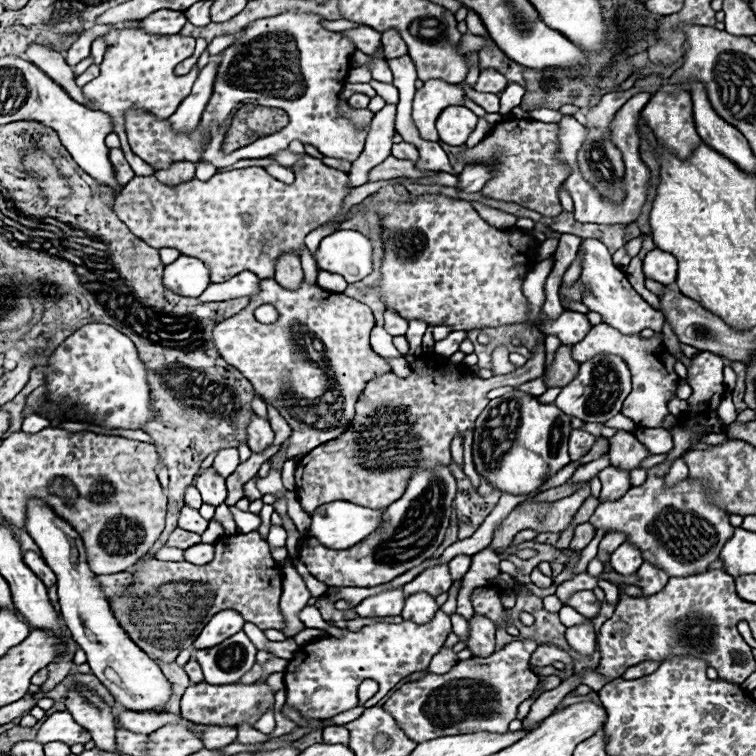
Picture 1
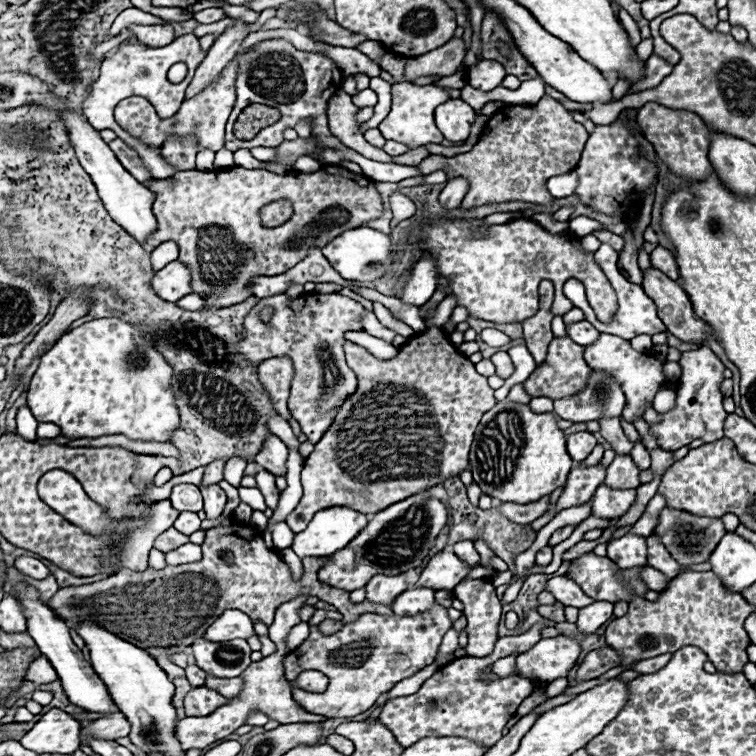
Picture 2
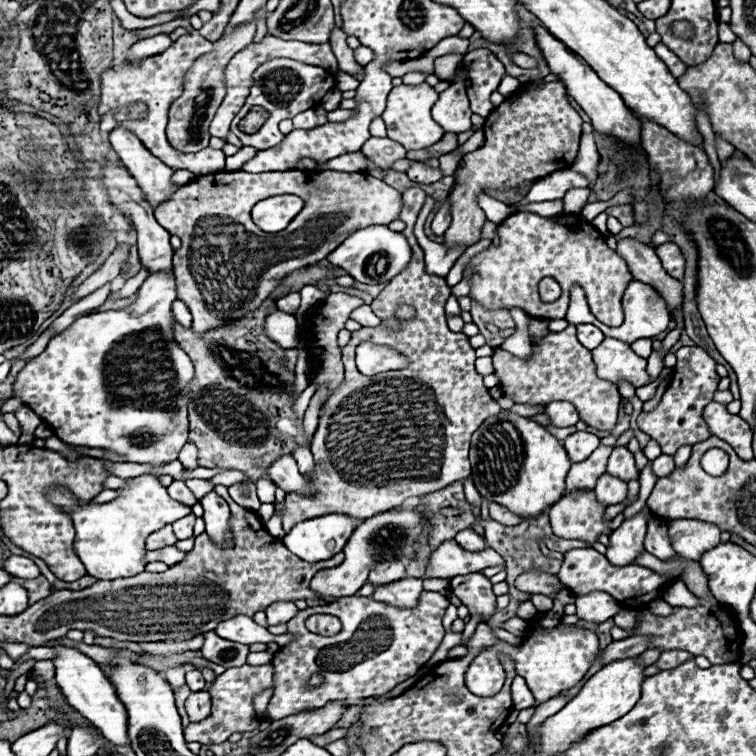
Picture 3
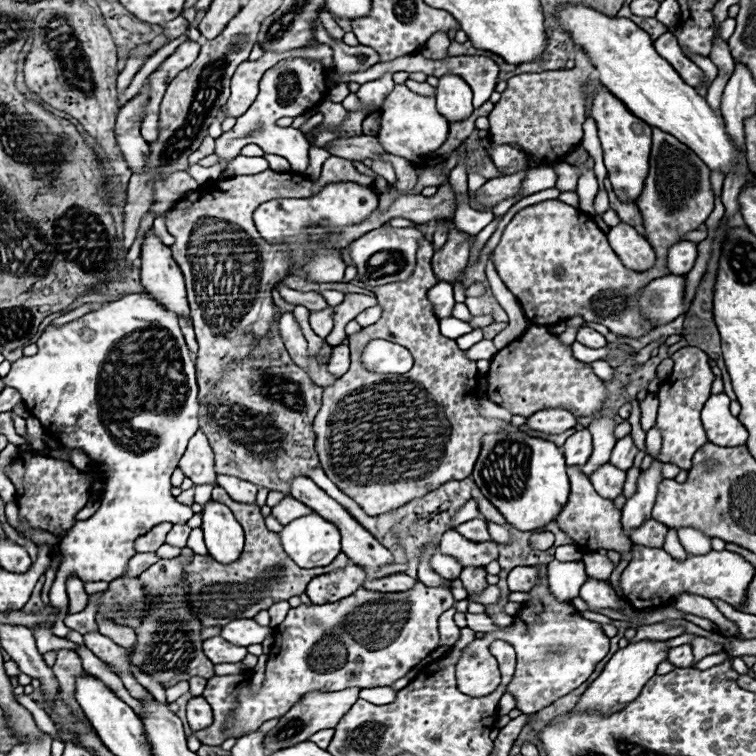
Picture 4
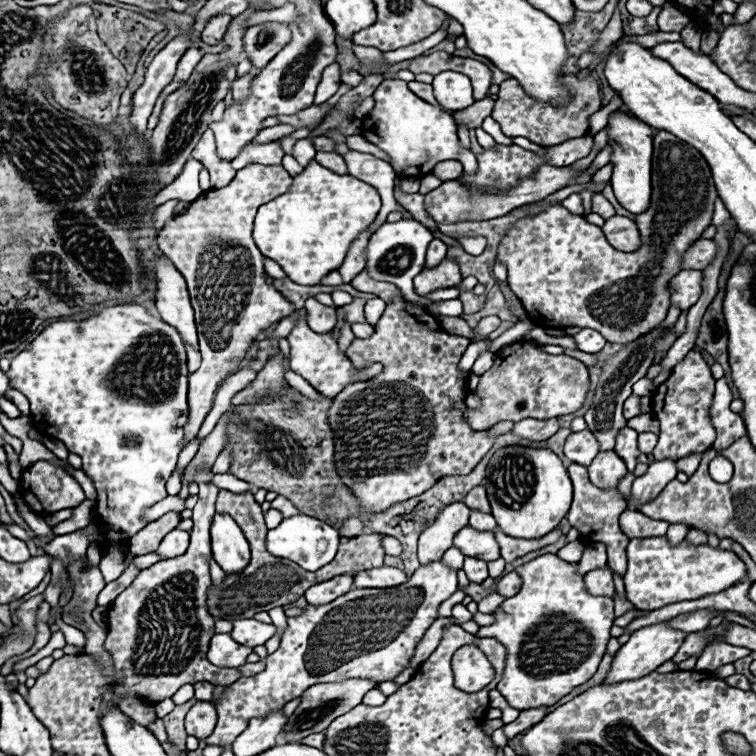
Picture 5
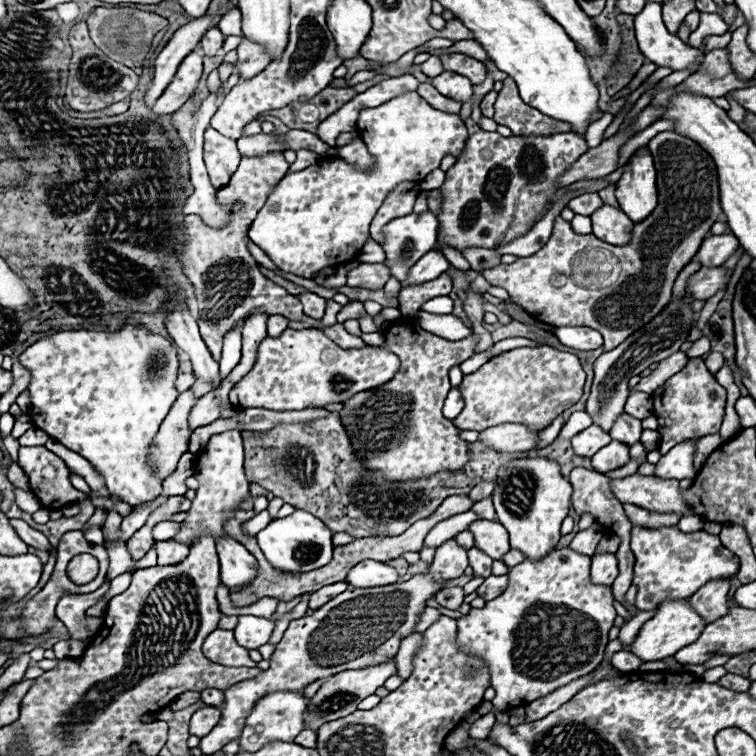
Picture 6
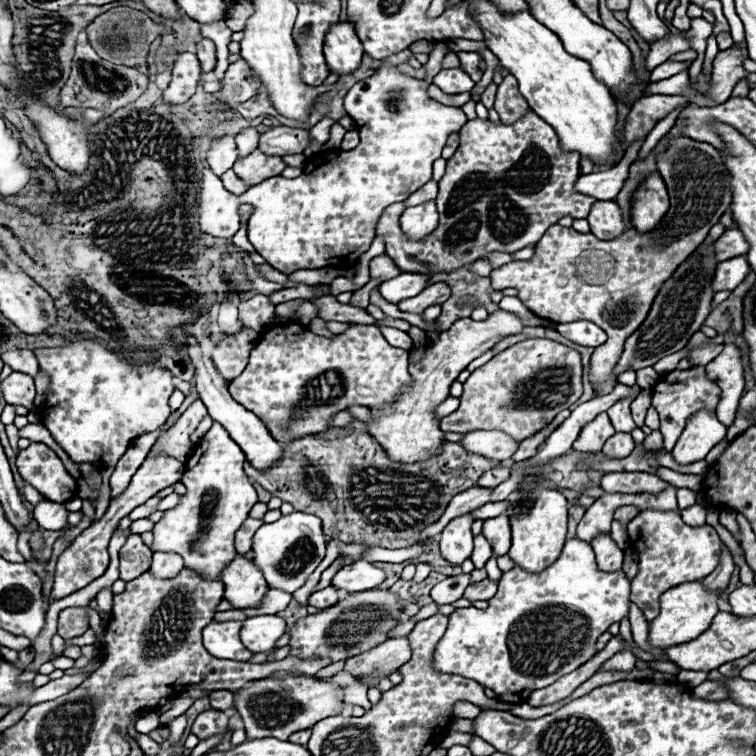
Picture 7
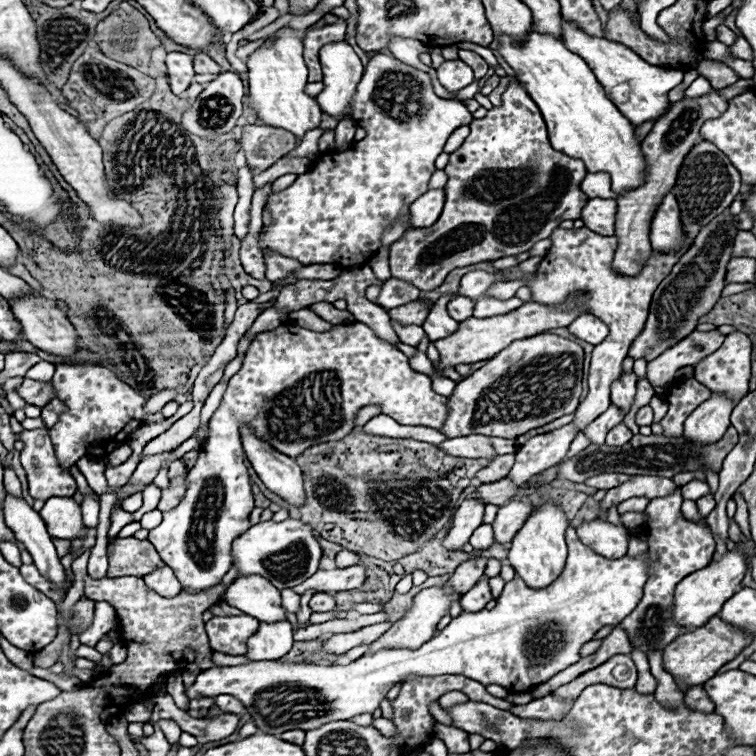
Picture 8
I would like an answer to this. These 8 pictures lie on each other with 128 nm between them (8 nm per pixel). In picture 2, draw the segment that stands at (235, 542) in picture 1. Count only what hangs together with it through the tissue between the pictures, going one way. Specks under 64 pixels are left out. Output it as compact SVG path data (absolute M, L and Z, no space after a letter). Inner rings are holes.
M236 522L230 526L220 524L206 530L206 542L202 542L200 546L202 560L198 562L166 566L164 570L148 568L144 572L118 572L100 582L66 586L60 588L46 602L46 606L52 608L52 612L70 626L94 622L144 650L172 650L190 646L194 640L202 638L206 628L228 608L242 610L244 614L252 616L252 620L272 624L276 608L302 594L316 596L336 606L344 614L343 623L356 620L356 616L364 612L395 615L390 608L368 600L352 604L348 592L320 584L316 572L326 562L326 558L304 558L302 578L294 580L288 564L282 560L280 554L274 554L266 548L262 532L254 526Z

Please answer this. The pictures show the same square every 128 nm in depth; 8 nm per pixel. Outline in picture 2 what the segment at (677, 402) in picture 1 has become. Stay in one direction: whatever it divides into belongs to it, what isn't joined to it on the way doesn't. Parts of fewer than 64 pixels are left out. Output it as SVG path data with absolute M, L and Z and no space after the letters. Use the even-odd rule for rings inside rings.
M663 387L656 393L653 399L653 408L657 412L667 412L674 407L675 404L675 391L670 388Z

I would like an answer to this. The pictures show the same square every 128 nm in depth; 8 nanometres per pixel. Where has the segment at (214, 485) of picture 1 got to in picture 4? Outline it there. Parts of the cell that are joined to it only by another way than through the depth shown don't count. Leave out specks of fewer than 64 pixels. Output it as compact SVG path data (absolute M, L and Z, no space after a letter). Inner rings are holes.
M210 500L204 506L202 530L210 556L220 564L232 564L240 558L244 548L244 532L228 506Z

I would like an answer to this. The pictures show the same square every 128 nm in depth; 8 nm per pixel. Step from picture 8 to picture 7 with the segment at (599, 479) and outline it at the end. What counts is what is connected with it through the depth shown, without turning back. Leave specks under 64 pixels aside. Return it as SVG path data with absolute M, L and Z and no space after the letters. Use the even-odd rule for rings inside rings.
M610 472L600 480L604 492L660 492L664 480L646 472Z

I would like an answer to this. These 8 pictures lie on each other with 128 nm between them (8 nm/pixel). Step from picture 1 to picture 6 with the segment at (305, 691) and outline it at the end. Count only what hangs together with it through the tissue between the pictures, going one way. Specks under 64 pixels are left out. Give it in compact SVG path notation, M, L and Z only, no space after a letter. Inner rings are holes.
M448 538L442 546L436 548L434 562L430 572L416 574L408 582L396 582L376 588L348 588L322 608L296 618L290 622L282 640L276 644L276 650L270 658L270 668L260 672L256 680L244 680L236 688L224 692L224 704L220 706L222 718L216 728L204 738L200 738L200 752L214 754L230 740L240 738L240 728L244 728L244 716L248 708L264 696L264 692L274 692L276 688L294 688L302 690L314 680L328 678L344 668L366 668L368 664L380 664L388 656L396 656L400 640L414 632L416 616L426 608L426 602L442 588L442 582L458 578L468 566L468 550L462 548L456 538Z

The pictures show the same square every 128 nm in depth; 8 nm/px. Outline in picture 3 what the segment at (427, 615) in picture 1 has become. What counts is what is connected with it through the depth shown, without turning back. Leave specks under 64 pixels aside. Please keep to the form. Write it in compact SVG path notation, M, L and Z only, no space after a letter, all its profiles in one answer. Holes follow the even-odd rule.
M402 578L402 580L390 582L386 586L378 586L374 590L372 598L398 606L398 608L412 608L412 604L416 604L422 590L424 590L422 578Z

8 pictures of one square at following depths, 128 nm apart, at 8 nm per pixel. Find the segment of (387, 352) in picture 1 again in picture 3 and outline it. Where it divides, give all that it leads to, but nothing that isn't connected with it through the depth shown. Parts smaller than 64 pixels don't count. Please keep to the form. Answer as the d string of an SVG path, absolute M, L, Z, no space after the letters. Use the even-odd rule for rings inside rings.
M360 306L350 314L352 320L356 320L360 326L376 326L380 324L380 318L376 318L376 314L370 310L370 306Z

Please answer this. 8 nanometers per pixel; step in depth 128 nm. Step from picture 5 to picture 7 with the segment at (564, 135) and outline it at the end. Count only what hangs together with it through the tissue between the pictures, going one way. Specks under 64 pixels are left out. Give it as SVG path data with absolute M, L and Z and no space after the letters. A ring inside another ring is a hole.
M508 74L500 84L498 84L498 92L496 92L496 100L494 100L494 108L500 114L500 120L504 122L512 122L518 120L522 116L522 112L528 112L530 106L524 100L524 96L520 96L518 92L518 84L516 78L512 74Z

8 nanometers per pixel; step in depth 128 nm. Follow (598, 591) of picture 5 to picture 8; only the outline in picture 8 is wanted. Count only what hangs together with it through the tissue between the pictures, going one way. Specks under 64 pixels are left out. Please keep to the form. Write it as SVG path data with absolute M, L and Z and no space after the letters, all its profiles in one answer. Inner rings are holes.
M592 518L582 522L576 528L576 534L592 552L608 558L624 556L632 536L626 526L616 526L602 518Z

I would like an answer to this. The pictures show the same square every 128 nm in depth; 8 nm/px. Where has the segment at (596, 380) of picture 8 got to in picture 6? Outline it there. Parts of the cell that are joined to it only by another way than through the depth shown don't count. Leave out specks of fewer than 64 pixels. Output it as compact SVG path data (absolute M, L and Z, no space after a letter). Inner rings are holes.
M660 132L650 140L648 150L650 154L654 154L652 158L658 172L658 206L648 216L648 220L634 226L632 240L628 244L624 244L622 248L610 248L610 244L598 240L594 234L576 234L570 222L558 216L550 240L536 254L528 258L518 258L514 264L484 270L484 278L492 286L508 290L512 302L520 304L540 322L552 326L588 324L590 328L596 328L606 338L606 346L602 346L606 352L616 348L616 344L624 342L632 332L636 332L636 328L642 328L648 320L652 320L652 316L660 312L660 308L664 308L664 304L668 304L678 272L696 256L704 236L722 214L716 164L700 144L676 132Z

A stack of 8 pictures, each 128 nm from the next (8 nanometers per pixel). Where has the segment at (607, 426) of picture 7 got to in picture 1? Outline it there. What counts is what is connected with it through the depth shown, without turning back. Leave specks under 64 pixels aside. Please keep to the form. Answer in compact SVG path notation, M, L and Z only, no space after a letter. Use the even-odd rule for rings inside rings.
M572 430L570 442L568 442L570 458L572 460L580 460L584 454L588 454L588 450L592 448L594 442L596 442L596 436L592 436L592 434L584 432L584 430Z

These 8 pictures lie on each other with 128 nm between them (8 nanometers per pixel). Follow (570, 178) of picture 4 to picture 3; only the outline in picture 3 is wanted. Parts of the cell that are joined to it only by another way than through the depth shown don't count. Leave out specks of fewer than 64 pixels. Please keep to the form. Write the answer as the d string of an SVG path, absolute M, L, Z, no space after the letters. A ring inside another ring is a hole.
M570 188L564 194L564 214L580 214L590 192L590 188Z

